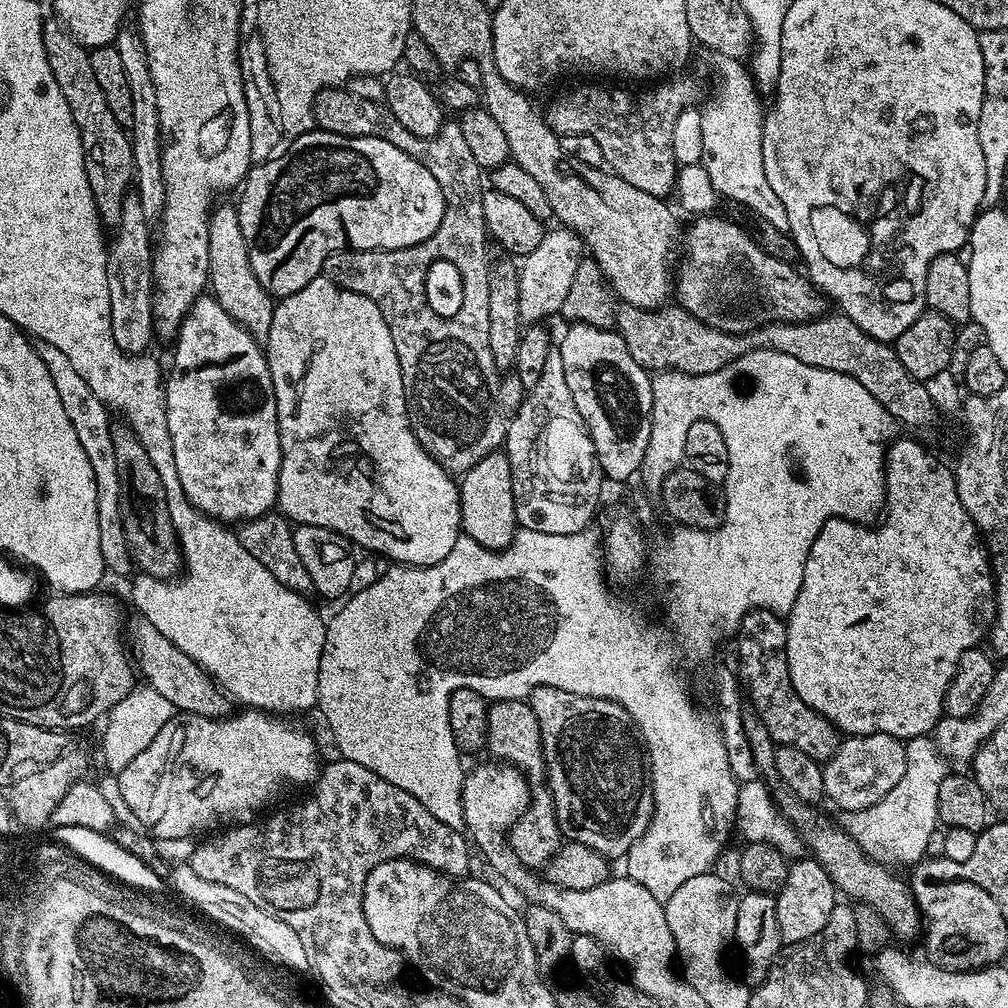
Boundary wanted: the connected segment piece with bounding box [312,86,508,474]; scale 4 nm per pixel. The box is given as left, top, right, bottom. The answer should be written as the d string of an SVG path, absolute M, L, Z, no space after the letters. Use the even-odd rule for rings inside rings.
M329 86L321 90L316 96L316 101L312 107L312 118L315 127L322 132L333 132L334 134L342 134L343 136L373 136L374 138L382 138L386 142L390 142L390 146L398 146L398 150L406 150L406 154L410 154L418 162L422 162L422 166L426 166L426 170L430 170L430 174L434 174L434 178L438 178L438 186L442 186L442 198L444 199L444 213L442 214L442 222L438 226L438 230L434 230L434 234L430 238L426 238L426 242L415 244L409 248L399 248L398 250L362 250L354 252L345 250L335 252L326 258L324 263L323 275L338 285L340 288L350 290L354 294L362 294L366 298L370 298L370 302L374 302L374 306L378 306L378 310L382 310L382 318L386 318L386 326L390 326L390 338L394 338L394 350L398 350L398 366L402 366L402 386L406 394L406 402L408 403L408 420L412 424L414 434L420 440L420 444L425 450L439 462L449 474L463 474L468 472L482 458L486 458L491 452L497 451L503 445L504 437L508 435L508 425L506 423L506 415L500 409L500 404L496 401L496 391L500 388L501 373L494 366L494 354L490 354L490 259L484 253L484 240L486 241L486 229L484 227L484 215L482 214L482 198L485 189L480 188L480 176L482 169L478 166L478 162L474 162L474 154L470 150L470 146L466 143L466 138L462 138L462 130L459 123L448 122L441 128L440 133L423 140L414 134L410 134L410 130L406 130L406 126L402 126L402 122L398 122L398 118L394 118L394 114L383 103L378 101L367 101L366 98L355 97L354 94L345 91L340 86ZM445 260L451 264L457 265L460 274L464 278L464 297L462 298L462 306L458 310L458 314L453 316L439 316L434 314L434 310L430 310L430 306L426 302L426 270L430 270L430 266L434 262Z

